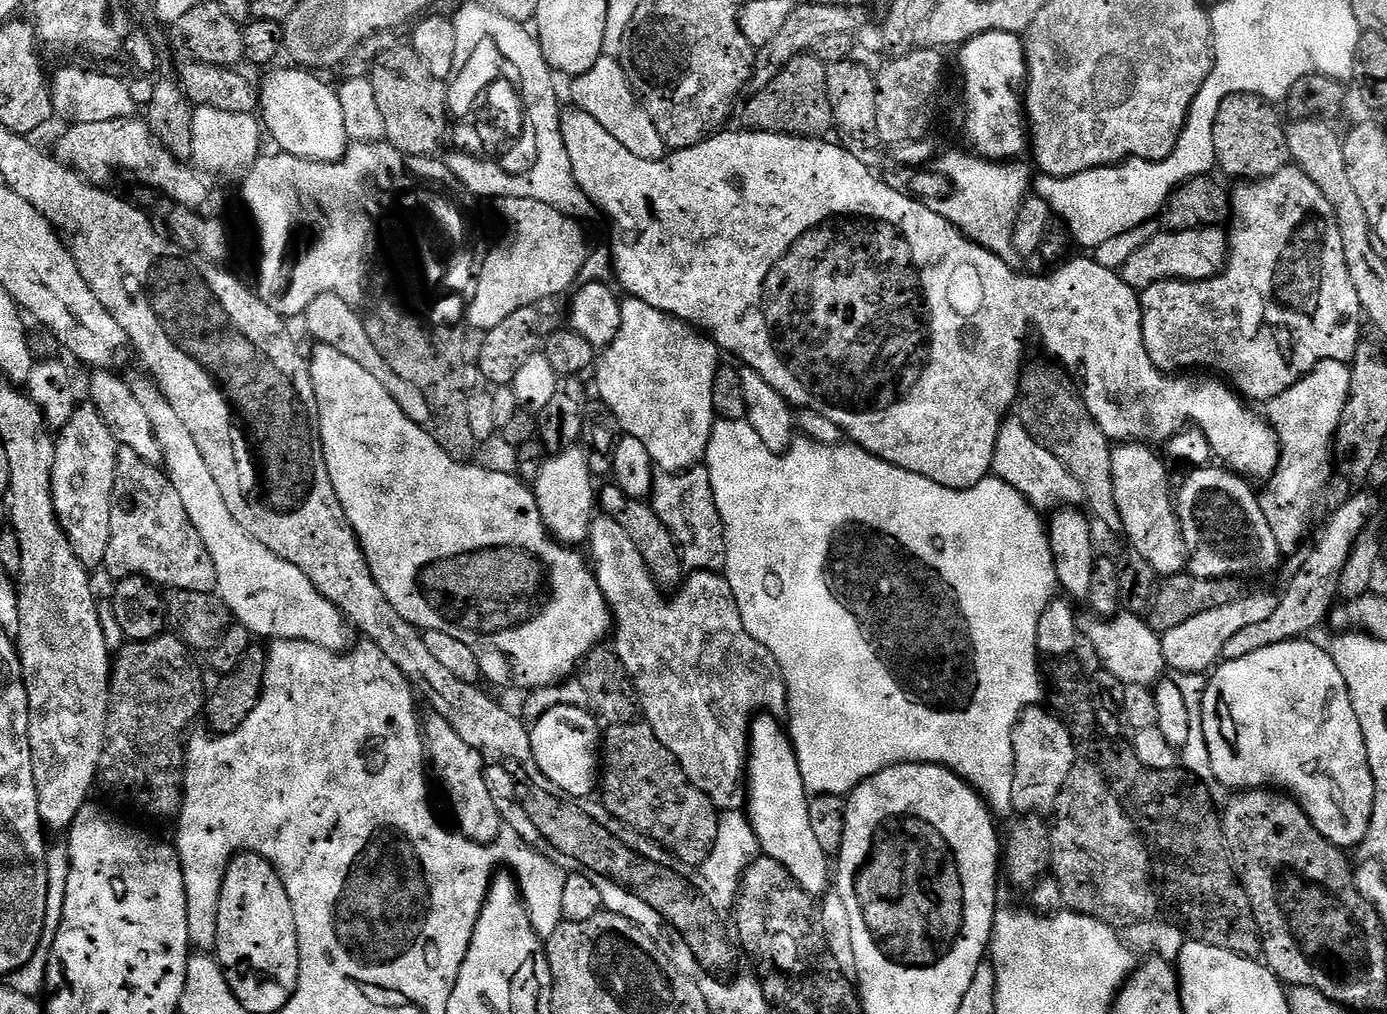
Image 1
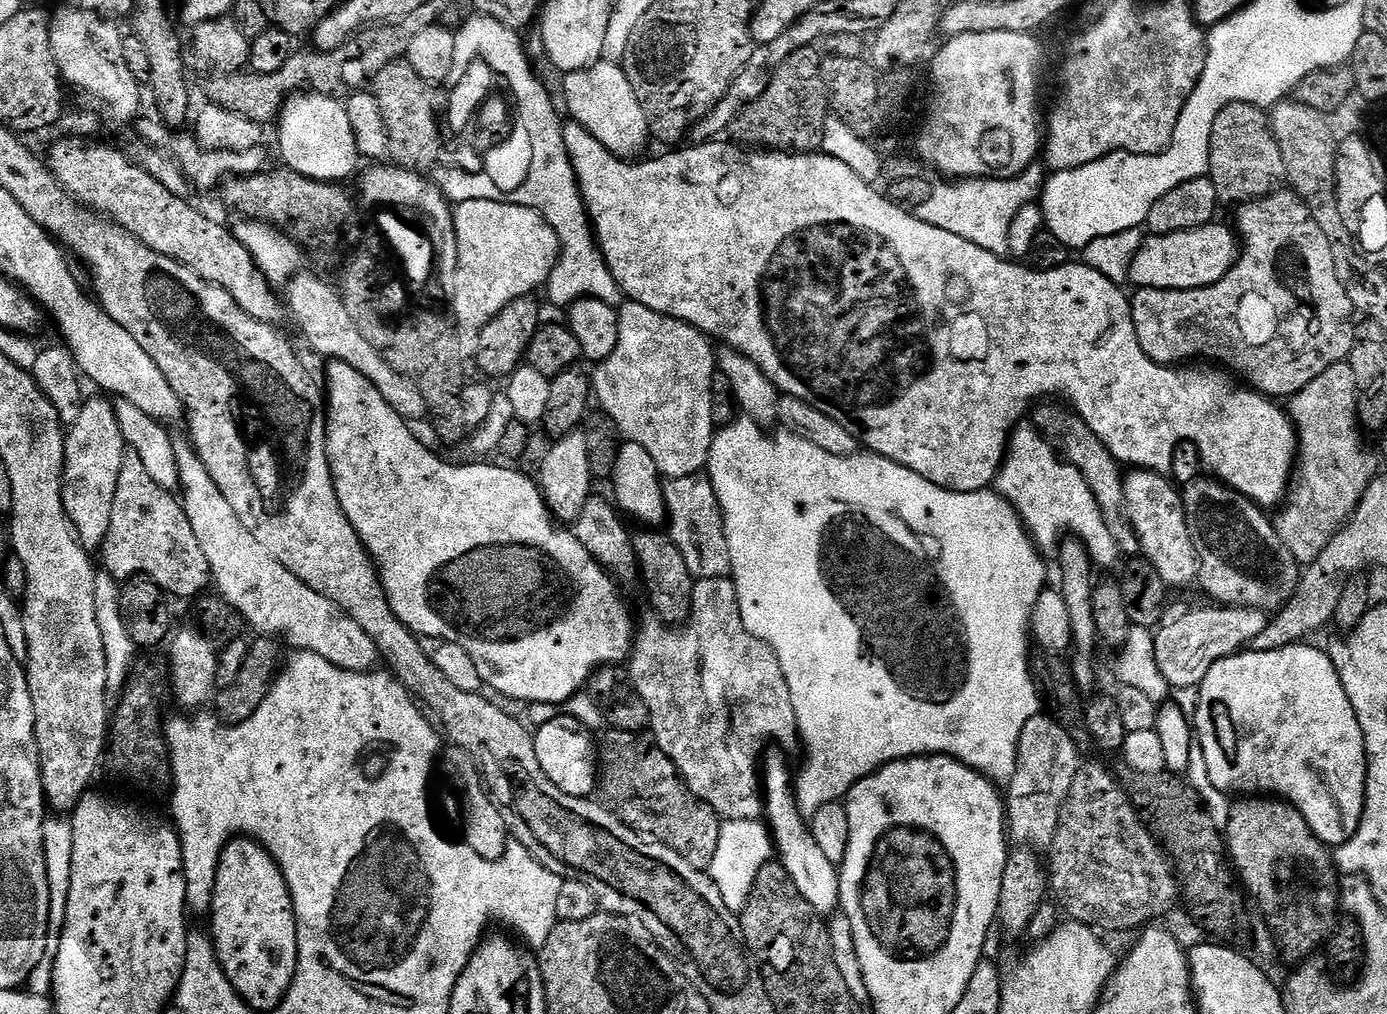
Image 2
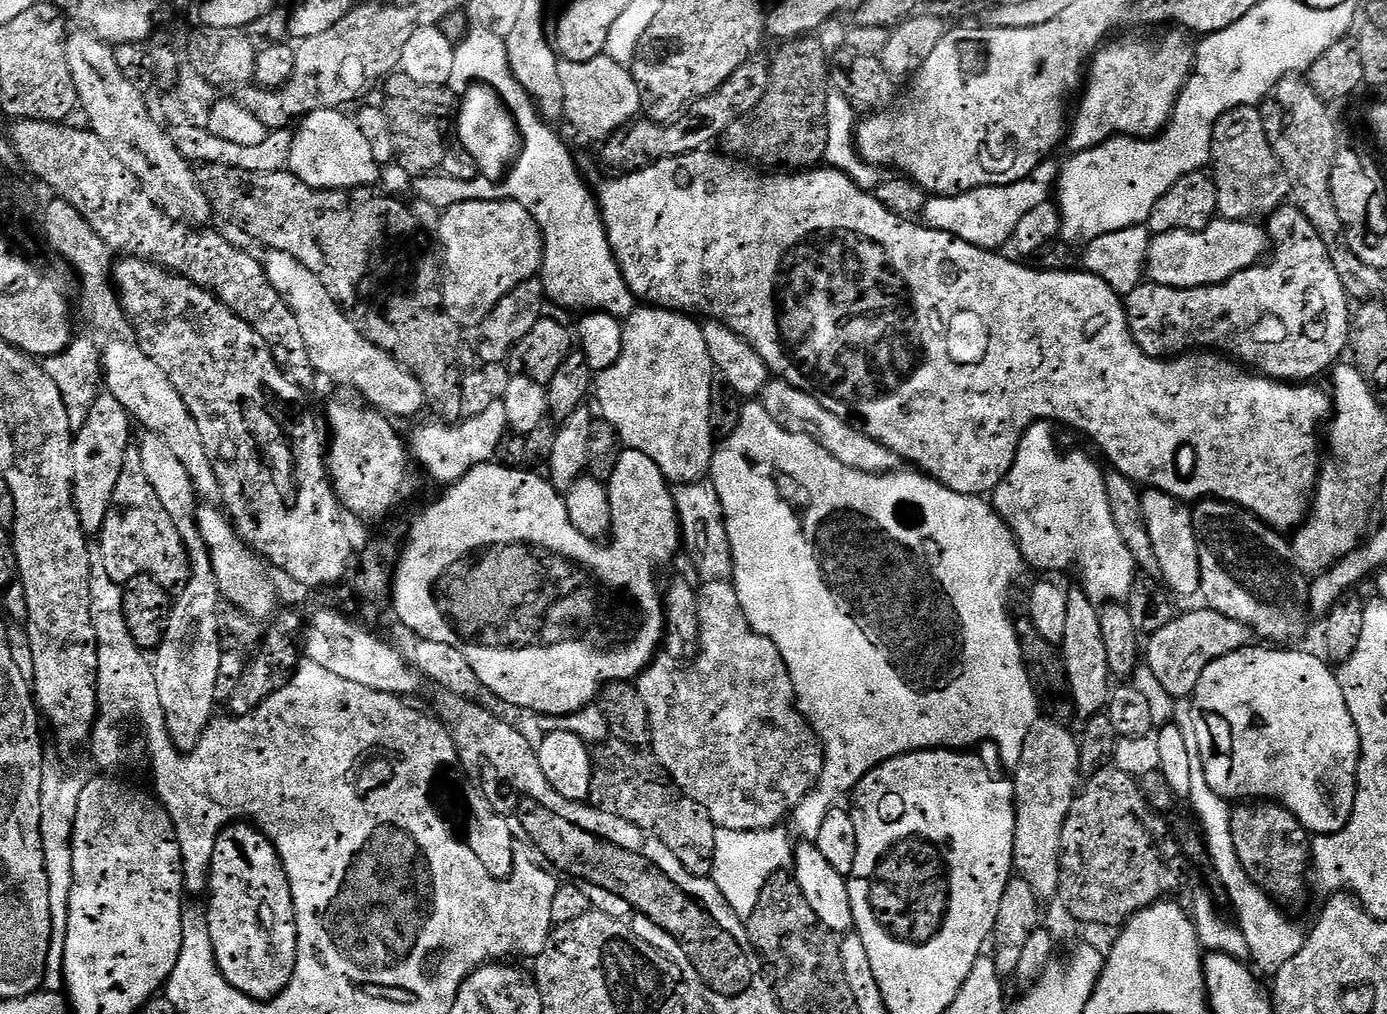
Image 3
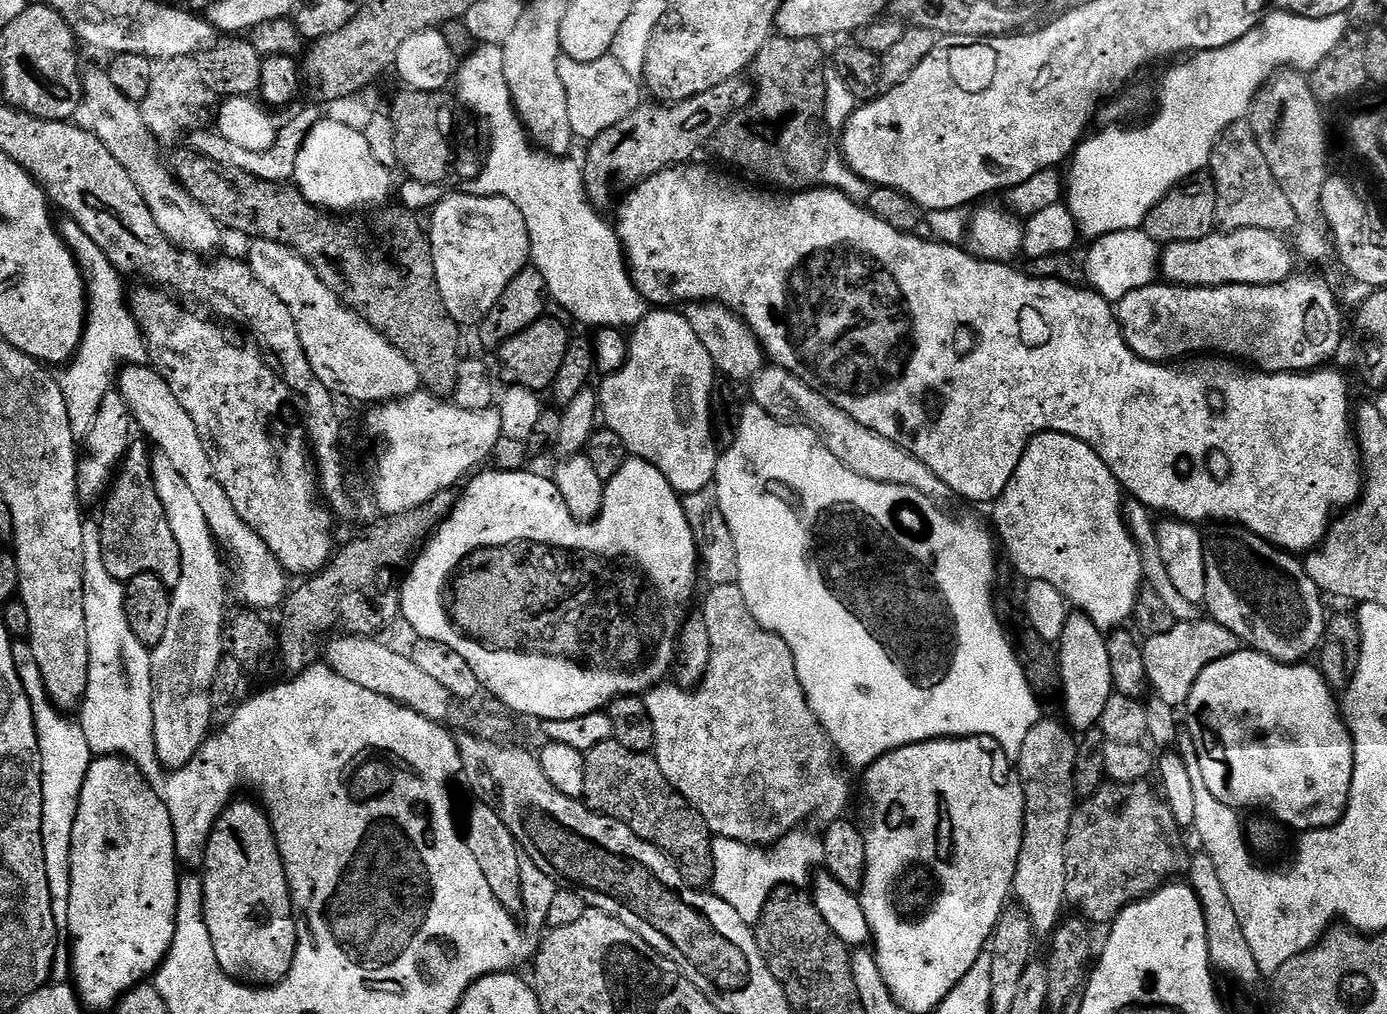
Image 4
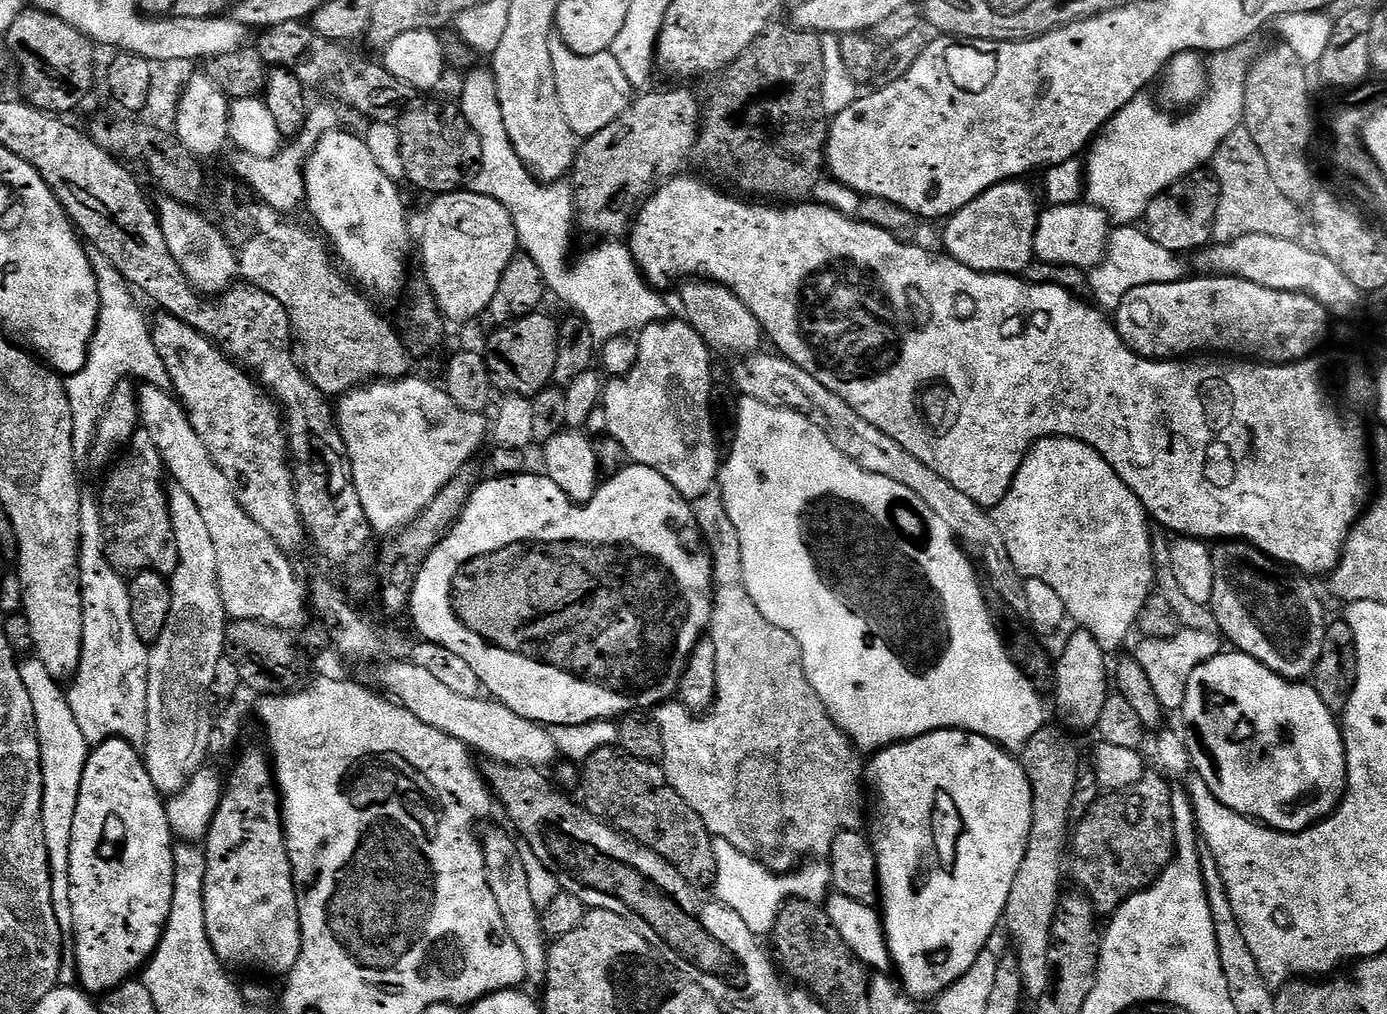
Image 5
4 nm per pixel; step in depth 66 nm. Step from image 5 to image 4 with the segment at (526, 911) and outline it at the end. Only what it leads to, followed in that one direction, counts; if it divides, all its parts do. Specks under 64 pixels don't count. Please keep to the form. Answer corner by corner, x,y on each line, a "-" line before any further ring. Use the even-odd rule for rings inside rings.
483,803
484,804
474,805
472,813
468,816
468,832
466,828
468,853
476,859
478,866
482,866
484,881
486,882
486,886
492,889
497,905
499,905
503,911
505,908
506,911
512,912
508,914
523,913
522,879
521,871
519,870
519,856
522,853
521,845
514,838
514,834
510,834
510,830
506,826
506,822
502,822
499,811
497,811
491,803

